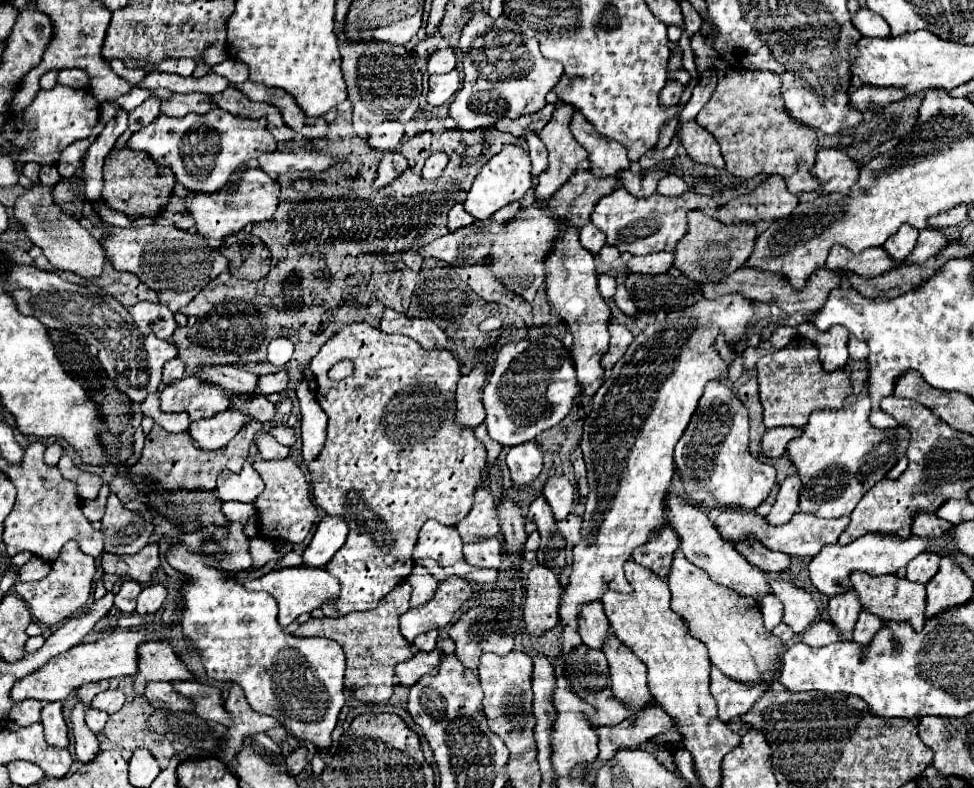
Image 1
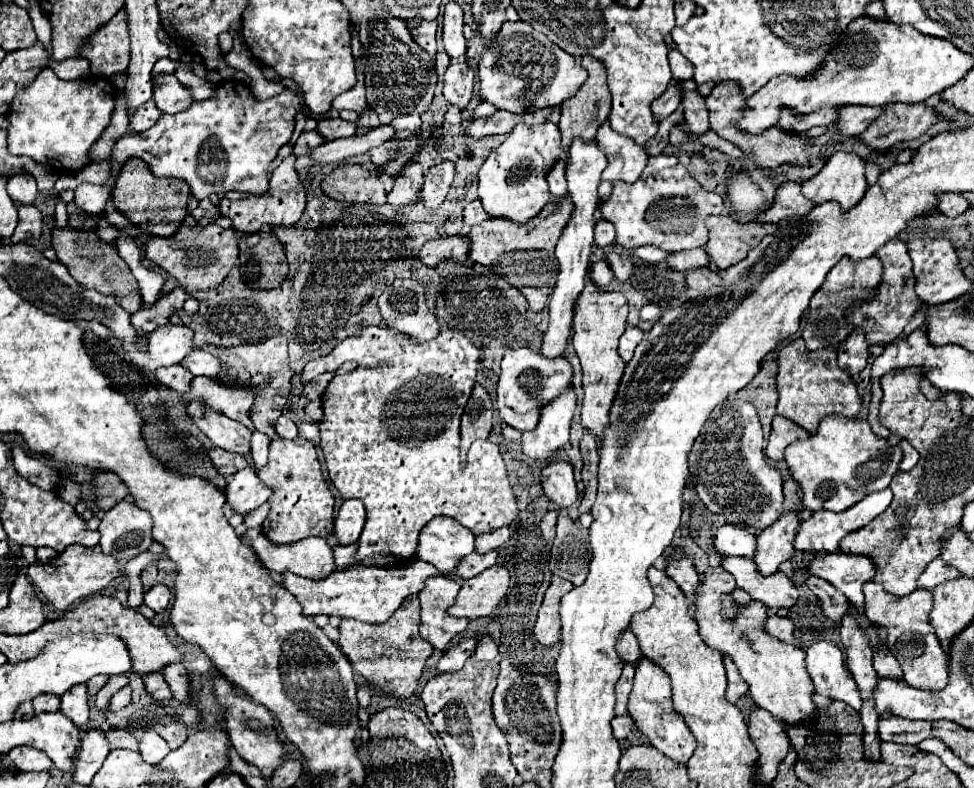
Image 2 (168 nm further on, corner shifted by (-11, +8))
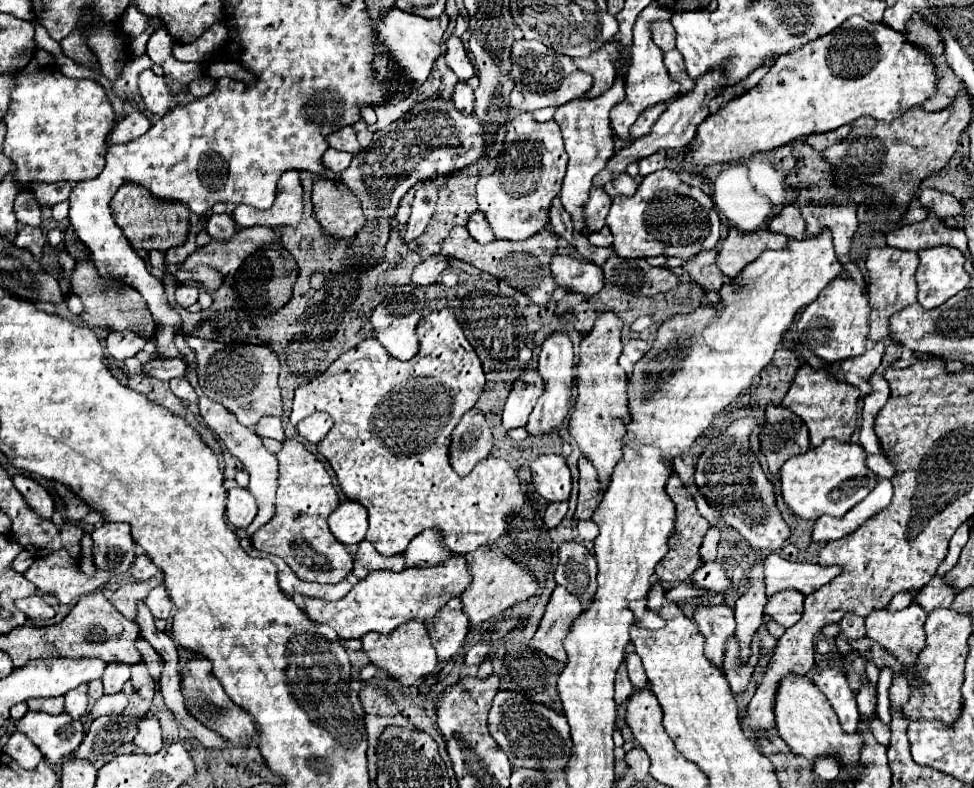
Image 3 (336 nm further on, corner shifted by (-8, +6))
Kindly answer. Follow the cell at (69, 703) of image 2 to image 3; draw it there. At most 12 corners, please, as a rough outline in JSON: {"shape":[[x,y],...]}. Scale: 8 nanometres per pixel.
{"shape":[[88,687],[64,695],[64,711],[80,719],[88,711]]}

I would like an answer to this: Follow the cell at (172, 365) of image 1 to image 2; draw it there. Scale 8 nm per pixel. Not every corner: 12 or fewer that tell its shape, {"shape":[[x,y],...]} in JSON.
{"shape":[[181,365],[161,367],[159,385],[187,393],[193,375]]}

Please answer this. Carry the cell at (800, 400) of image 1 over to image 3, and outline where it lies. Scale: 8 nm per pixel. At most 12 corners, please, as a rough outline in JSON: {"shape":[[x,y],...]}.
{"shape":[[802,363],[782,399],[810,443],[850,441],[860,391]]}

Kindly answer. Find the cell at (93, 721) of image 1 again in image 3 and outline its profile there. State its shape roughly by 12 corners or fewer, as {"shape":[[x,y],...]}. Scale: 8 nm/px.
{"shape":[[108,665],[102,675],[104,693],[122,691],[130,679],[128,665]]}

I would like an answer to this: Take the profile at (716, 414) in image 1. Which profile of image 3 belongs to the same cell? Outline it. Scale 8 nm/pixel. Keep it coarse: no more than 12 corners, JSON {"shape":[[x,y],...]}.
{"shape":[[754,417],[732,421],[698,457],[708,505],[770,553],[790,527],[750,449]]}

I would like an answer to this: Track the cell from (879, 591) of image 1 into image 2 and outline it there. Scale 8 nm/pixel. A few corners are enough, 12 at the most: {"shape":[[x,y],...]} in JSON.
{"shape":[[867,581],[865,613],[915,689],[947,685],[931,591],[891,597]]}

